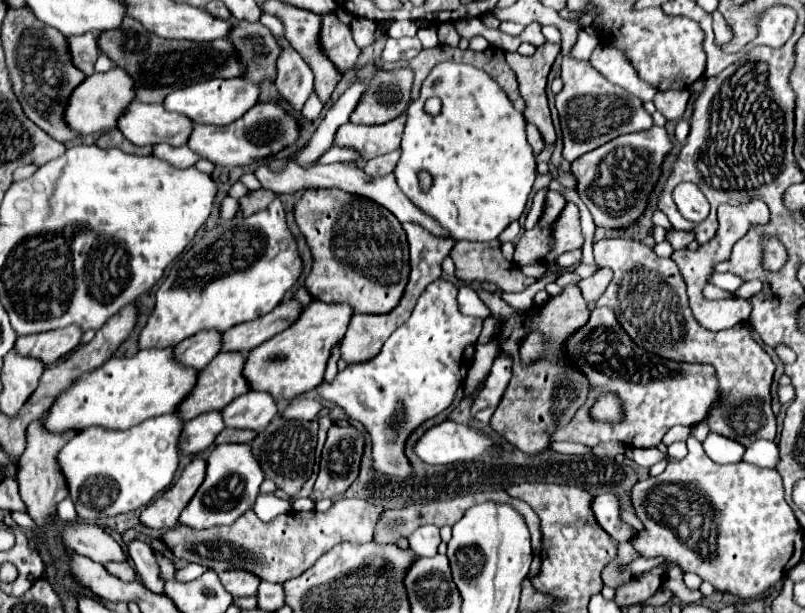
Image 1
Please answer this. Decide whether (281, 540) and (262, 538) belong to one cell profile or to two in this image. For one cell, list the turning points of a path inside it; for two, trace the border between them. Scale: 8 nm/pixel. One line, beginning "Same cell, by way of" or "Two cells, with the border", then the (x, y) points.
Same cell, by way of (272, 532)

